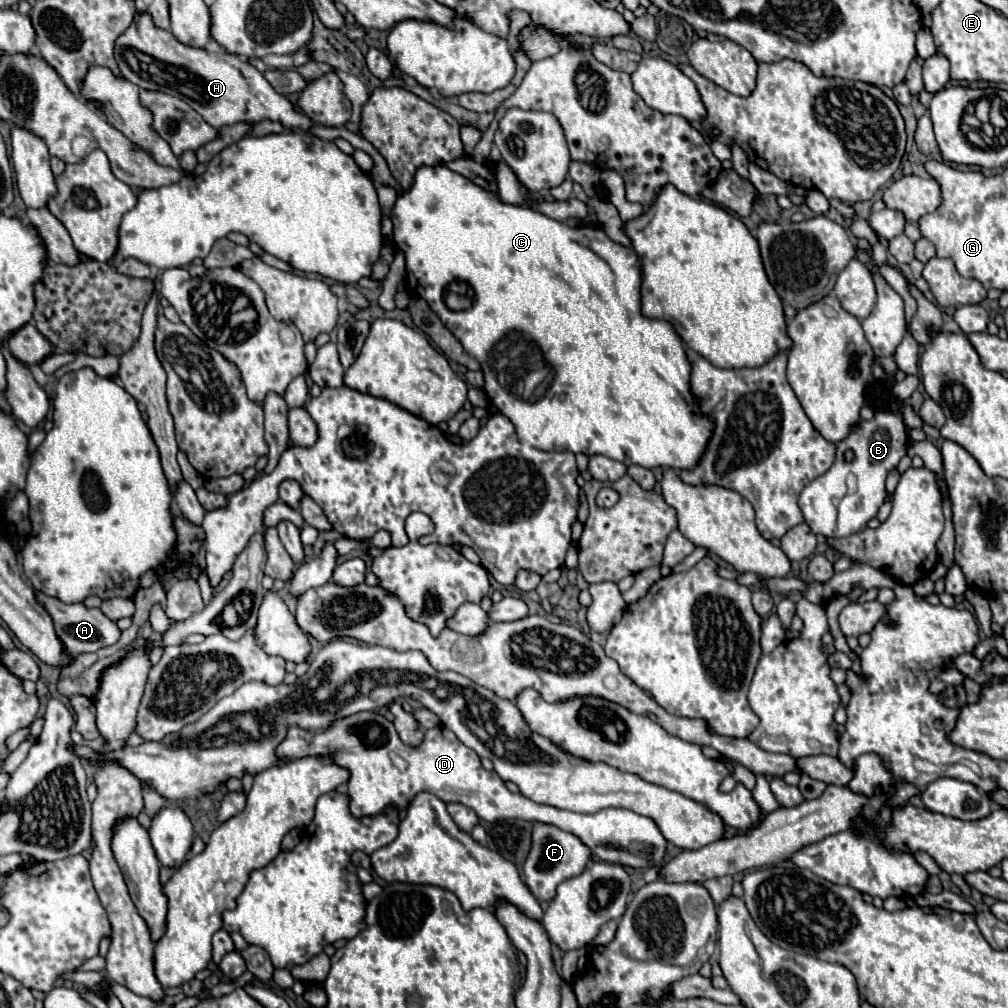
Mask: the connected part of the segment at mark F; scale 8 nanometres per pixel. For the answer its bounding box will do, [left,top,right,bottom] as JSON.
[523,824,591,902]

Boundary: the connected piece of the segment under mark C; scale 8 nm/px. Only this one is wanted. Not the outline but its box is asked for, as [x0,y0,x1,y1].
[391,166,707,468]

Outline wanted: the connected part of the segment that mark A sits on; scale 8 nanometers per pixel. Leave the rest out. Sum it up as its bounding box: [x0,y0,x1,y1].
[35,592,121,656]

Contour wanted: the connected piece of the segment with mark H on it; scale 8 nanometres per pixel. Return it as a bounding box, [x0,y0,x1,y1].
[115,14,313,132]

